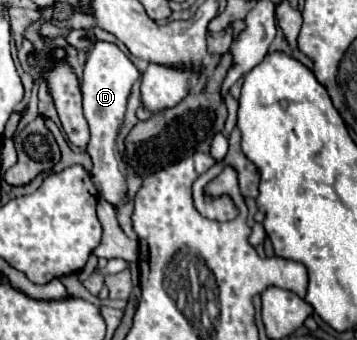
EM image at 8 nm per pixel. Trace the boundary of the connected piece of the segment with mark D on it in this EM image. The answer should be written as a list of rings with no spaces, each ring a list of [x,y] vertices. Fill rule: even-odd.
[[[96,41],[92,51],[88,53],[88,61],[84,67],[84,79],[82,79],[82,97],[84,97],[84,117],[90,125],[88,153],[94,161],[94,169],[90,171],[90,175],[92,175],[92,181],[96,185],[100,197],[106,199],[108,203],[112,203],[114,207],[122,207],[128,201],[126,177],[122,173],[122,165],[116,155],[114,141],[116,141],[118,129],[120,129],[124,113],[126,113],[126,99],[138,77],[140,77],[140,73],[136,69],[136,65],[114,43]]]

